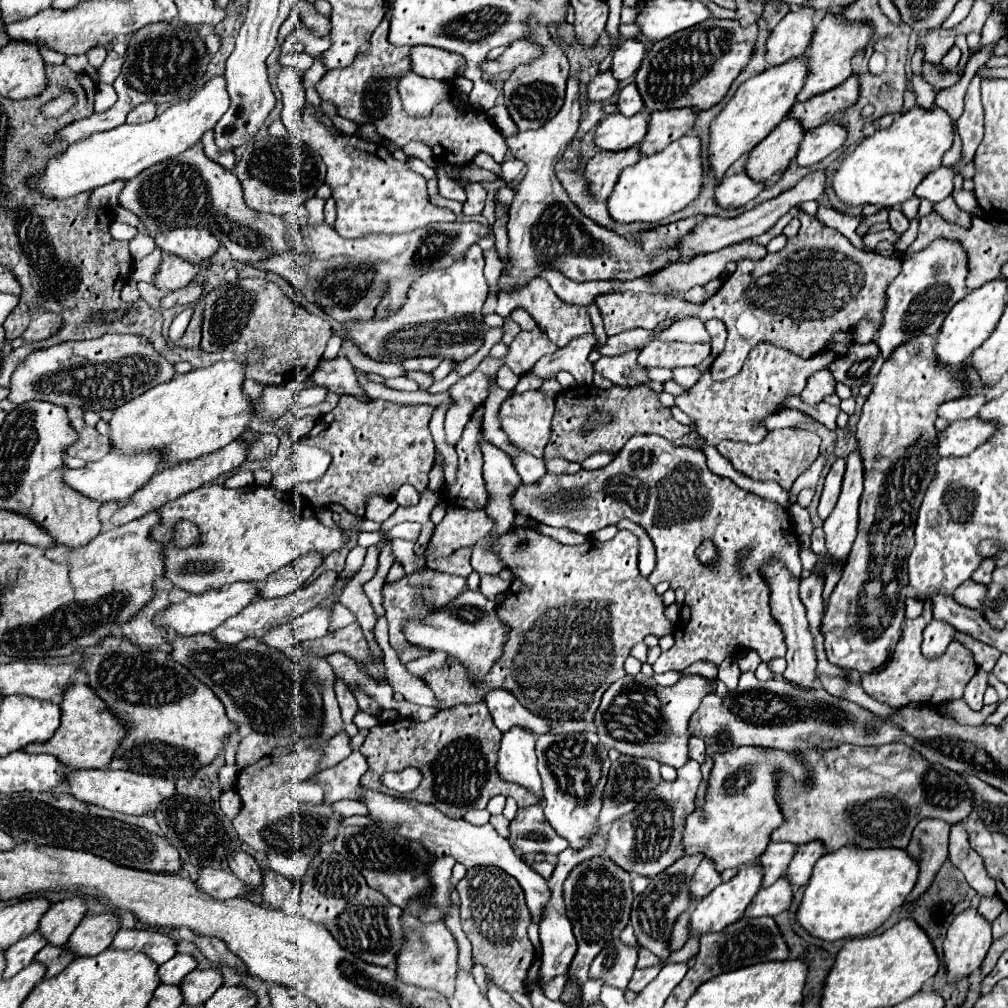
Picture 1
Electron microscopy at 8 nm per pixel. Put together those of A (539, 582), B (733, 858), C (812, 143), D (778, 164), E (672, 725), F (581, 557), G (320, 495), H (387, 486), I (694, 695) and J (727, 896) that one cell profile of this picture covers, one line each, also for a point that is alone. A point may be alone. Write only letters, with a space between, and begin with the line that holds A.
A F
B
C
D
E I
G H
J

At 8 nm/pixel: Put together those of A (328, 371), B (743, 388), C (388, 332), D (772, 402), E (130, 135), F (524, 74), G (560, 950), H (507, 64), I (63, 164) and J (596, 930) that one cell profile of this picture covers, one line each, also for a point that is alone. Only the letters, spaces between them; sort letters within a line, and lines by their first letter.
A
B D
C
E I
F
G
H
J

